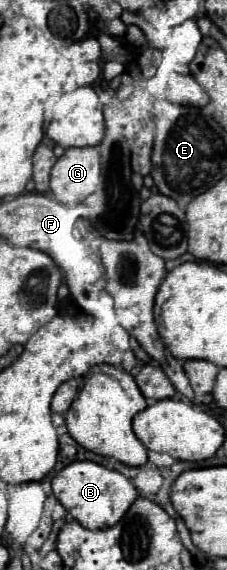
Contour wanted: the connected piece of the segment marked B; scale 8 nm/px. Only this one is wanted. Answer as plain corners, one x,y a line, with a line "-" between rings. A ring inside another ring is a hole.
75,461
59,471
53,479
53,493
63,503
67,513
89,529
105,529
115,525
137,497
133,483
123,473
93,461

